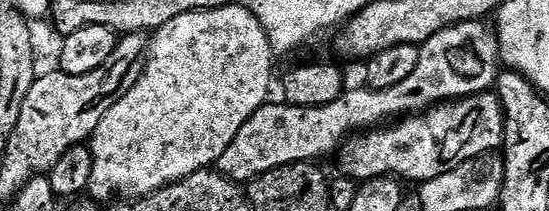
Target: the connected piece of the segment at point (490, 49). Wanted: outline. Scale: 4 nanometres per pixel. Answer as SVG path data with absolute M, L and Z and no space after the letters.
M485 20L461 21L432 35L432 39L419 48L420 63L416 63L416 71L412 71L408 79L396 83L396 87L350 87L342 97L327 106L263 105L250 116L244 127L240 127L236 139L228 143L224 155L220 155L216 163L217 172L223 173L230 181L249 183L276 167L297 161L317 162L317 157L333 154L347 137L359 131L369 131L391 119L421 113L443 101L458 101L462 97L493 90L500 72L498 35L486 24Z

